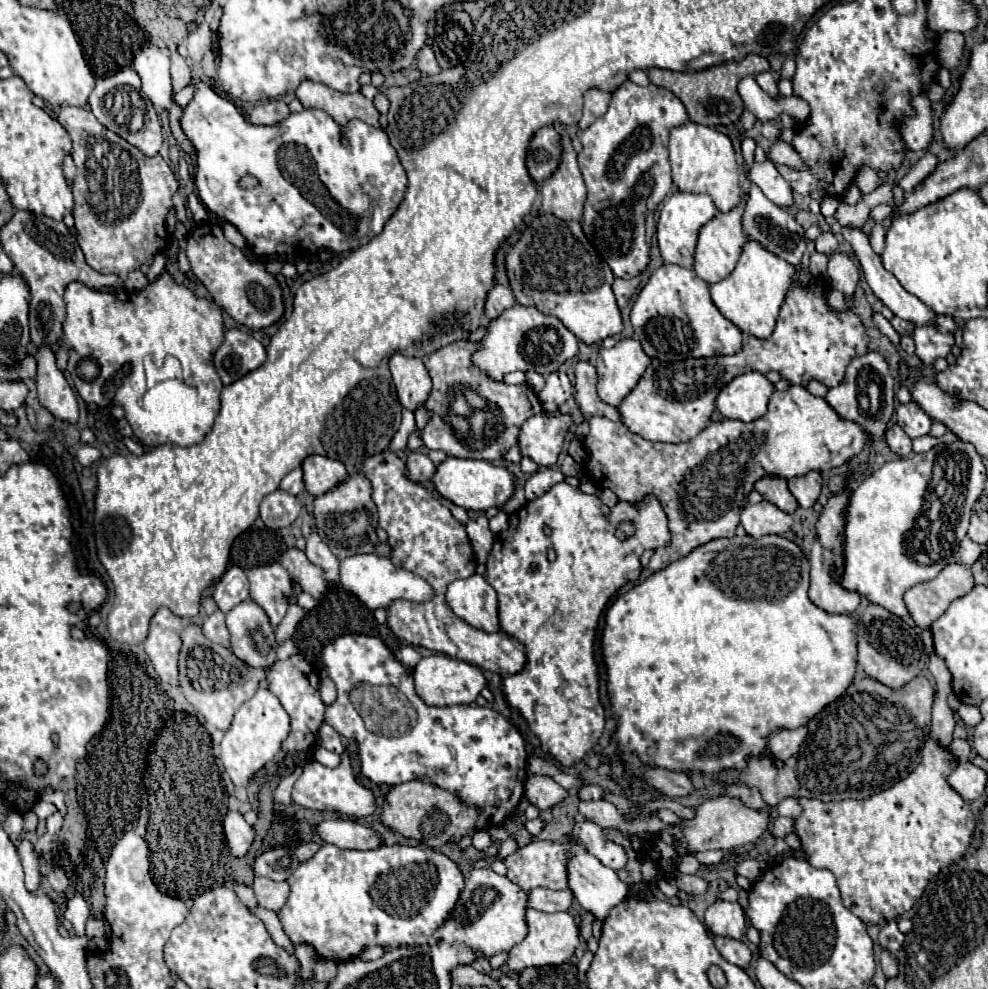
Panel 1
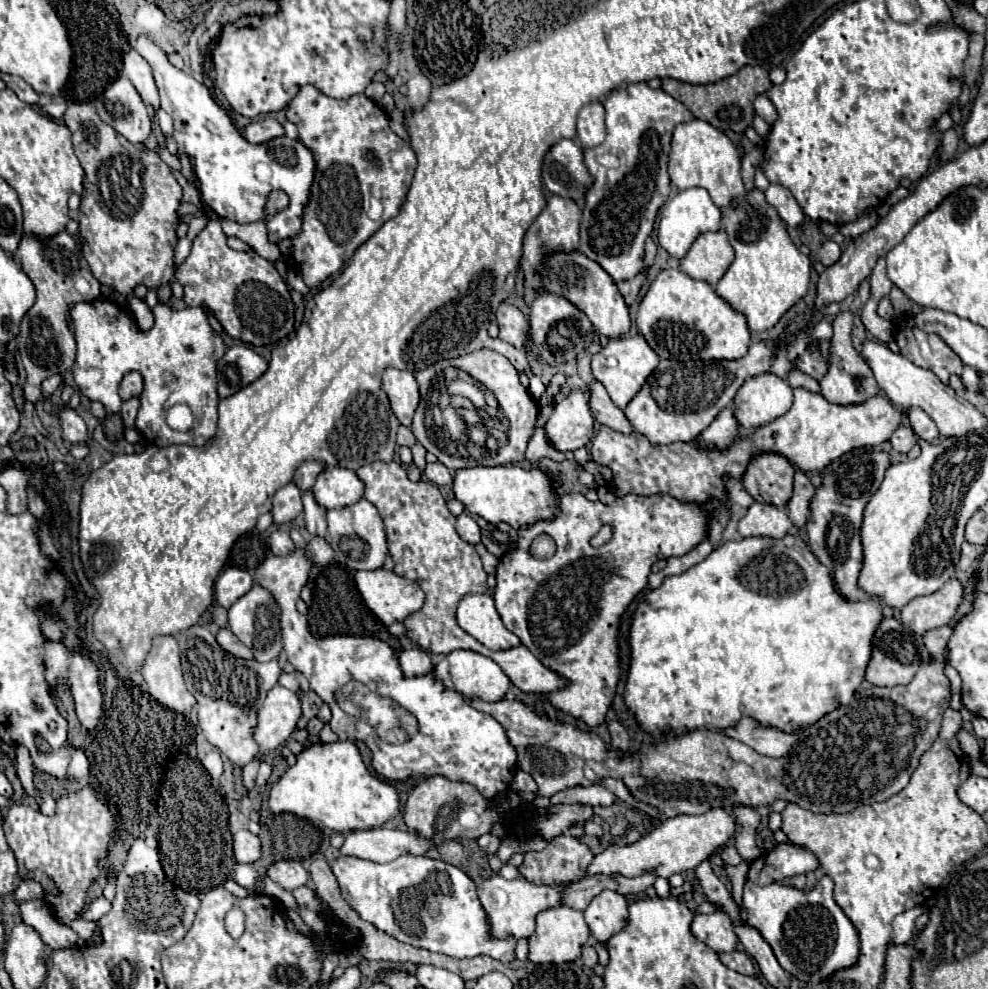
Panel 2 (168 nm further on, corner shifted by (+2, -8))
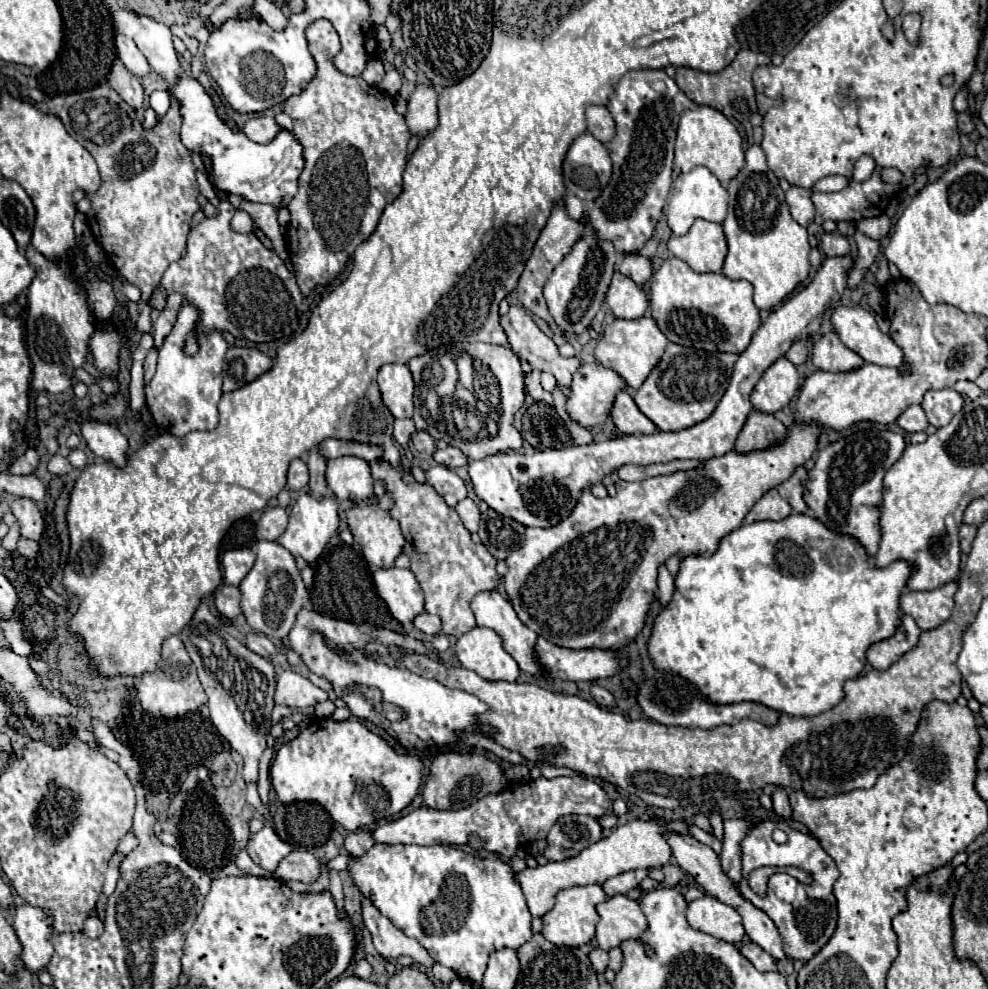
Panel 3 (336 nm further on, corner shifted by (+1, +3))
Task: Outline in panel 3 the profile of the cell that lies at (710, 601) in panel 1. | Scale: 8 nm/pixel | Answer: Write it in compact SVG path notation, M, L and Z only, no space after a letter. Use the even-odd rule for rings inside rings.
M791 513L783 521L757 521L751 525L743 525L731 533L727 533L719 549L713 555L689 555L681 559L679 571L675 575L675 593L673 599L661 607L659 615L653 621L651 637L647 643L649 659L657 669L663 669L667 673L675 673L679 677L687 677L697 689L715 705L731 705L741 701L753 701L761 703L765 707L771 707L779 713L787 713L793 717L811 717L815 713L823 713L827 709L833 709L843 699L843 685L851 677L859 677L865 667L865 653L867 649L891 637L899 625L899 595L905 587L907 579L911 575L911 565L905 561L895 561L889 567L877 569L869 565L869 557L865 549L857 543L857 539L847 535L837 535L829 531L821 521L809 515Z

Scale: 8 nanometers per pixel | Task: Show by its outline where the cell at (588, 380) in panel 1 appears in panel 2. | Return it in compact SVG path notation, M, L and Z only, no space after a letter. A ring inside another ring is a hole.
M594 382L588 388L592 392L592 396L590 396L590 410L592 410L594 418L596 418L596 422L602 424L602 426L608 426L608 428L612 428L612 430L616 430L620 434L630 434L632 432L632 424L626 420L624 410L618 408L610 400L608 392L604 390L604 386L600 382Z

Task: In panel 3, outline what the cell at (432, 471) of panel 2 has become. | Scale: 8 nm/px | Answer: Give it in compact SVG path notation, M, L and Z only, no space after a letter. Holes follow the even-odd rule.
M457 447L437 449L437 451L433 453L433 459L435 459L435 463L439 463L439 465L443 465L443 467L449 467L449 469L457 469L457 467L467 465L467 457L465 457Z

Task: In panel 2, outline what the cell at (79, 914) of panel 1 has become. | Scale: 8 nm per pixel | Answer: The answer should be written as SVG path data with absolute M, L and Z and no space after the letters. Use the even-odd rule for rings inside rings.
M102 896L102 898L98 898L98 900L94 900L90 906L88 906L88 910L84 912L84 918L86 920L98 920L100 916L104 916L108 910L110 910L110 902Z

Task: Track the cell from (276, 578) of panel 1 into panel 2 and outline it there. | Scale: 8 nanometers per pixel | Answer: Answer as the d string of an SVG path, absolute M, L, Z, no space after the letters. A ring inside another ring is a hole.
M294 548L288 556L266 558L258 566L254 580L274 592L282 608L282 642L288 662L308 678L310 690L330 706L330 726L340 740L364 740L372 750L374 770L386 780L442 772L450 780L474 784L486 798L502 794L516 770L516 752L510 748L502 724L490 714L472 708L456 690L446 688L432 670L424 676L404 676L394 650L378 638L316 638L308 628L306 616L296 610L296 600L308 580L312 560L304 548ZM346 700L358 700L358 708ZM348 712L358 712L360 720Z

